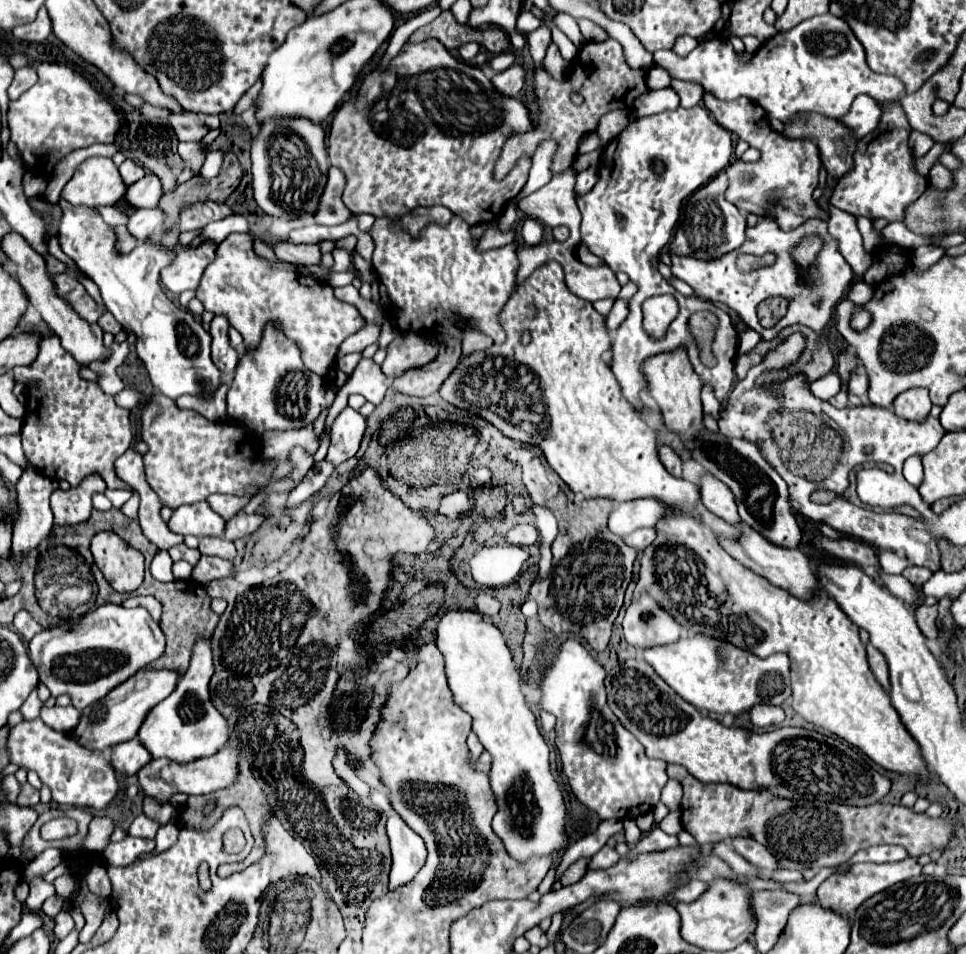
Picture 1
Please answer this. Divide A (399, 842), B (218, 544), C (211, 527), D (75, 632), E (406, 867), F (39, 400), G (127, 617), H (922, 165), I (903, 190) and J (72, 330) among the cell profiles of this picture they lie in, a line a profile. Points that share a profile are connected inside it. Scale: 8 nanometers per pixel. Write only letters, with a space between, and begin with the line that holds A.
A E
B
C
D G
F
H
I
J

